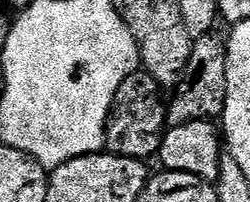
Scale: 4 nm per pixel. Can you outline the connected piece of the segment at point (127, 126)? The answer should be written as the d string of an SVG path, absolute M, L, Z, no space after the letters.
M139 69L124 79L113 97L113 107L110 108L110 117L106 123L104 147L107 152L138 160L147 160L157 154L166 127L167 110L160 93L161 86L145 70Z

